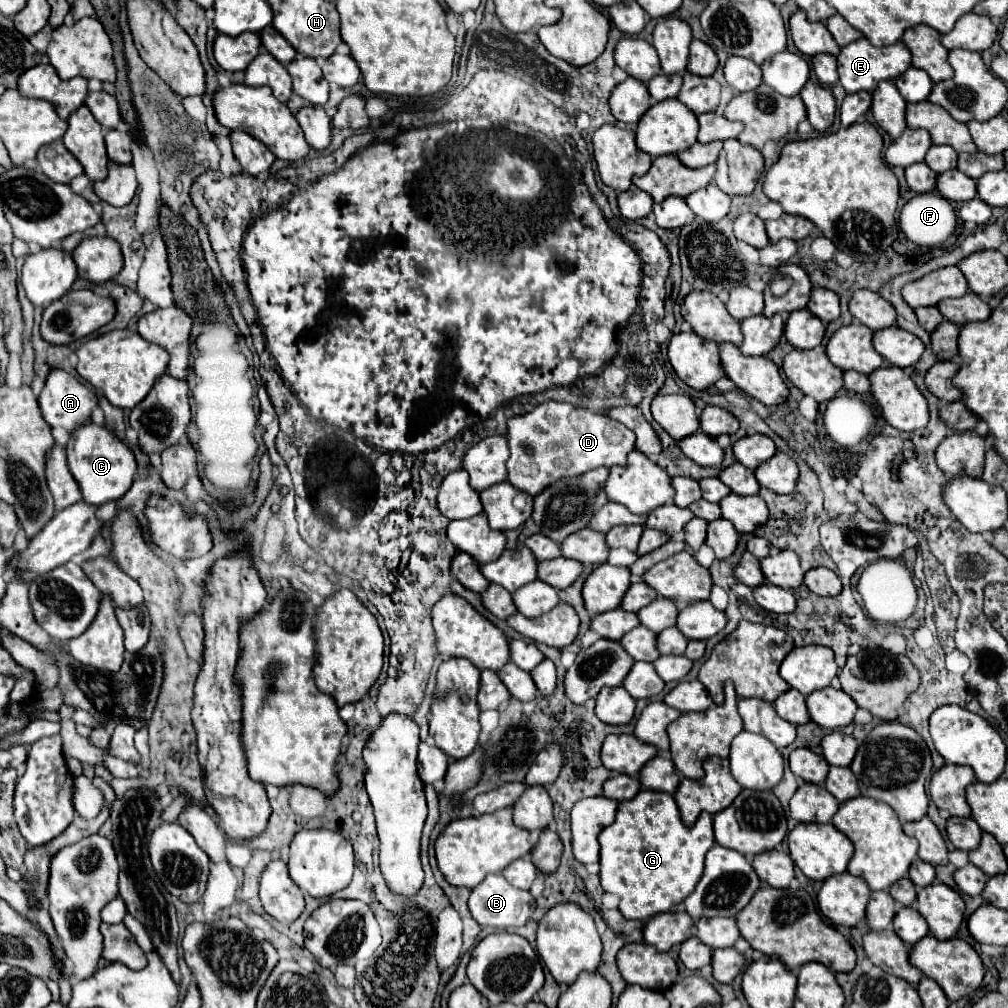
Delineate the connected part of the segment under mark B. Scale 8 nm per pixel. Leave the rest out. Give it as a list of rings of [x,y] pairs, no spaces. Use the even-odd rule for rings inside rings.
[[[487,875],[469,897],[473,919],[493,929],[521,927],[531,919],[533,909],[535,901],[531,893],[509,885],[501,875]]]

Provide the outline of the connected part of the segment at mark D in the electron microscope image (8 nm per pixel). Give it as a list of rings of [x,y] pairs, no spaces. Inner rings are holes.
[[[547,401],[531,413],[509,419],[507,441],[511,449],[507,459],[509,483],[533,497],[561,477],[577,477],[603,465],[623,465],[627,455],[635,449],[633,431],[625,425],[613,421],[605,413],[579,409],[559,401]]]

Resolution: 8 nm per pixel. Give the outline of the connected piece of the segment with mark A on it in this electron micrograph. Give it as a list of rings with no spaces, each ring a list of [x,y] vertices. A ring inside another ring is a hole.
[[[53,369],[39,395],[39,407],[43,419],[51,427],[63,427],[73,433],[81,423],[89,423],[91,413],[97,407],[97,397],[73,375]]]

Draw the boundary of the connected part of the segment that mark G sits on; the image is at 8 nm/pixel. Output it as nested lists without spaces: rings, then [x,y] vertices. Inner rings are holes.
[[[643,789],[637,793],[637,797],[619,803],[615,821],[601,831],[599,843],[601,843],[601,887],[621,897],[619,911],[627,919],[651,919],[653,915],[671,911],[673,903],[683,901],[699,883],[705,871],[703,867],[705,853],[715,845],[713,819],[709,813],[703,811],[693,827],[685,827],[681,823],[673,795]]]

